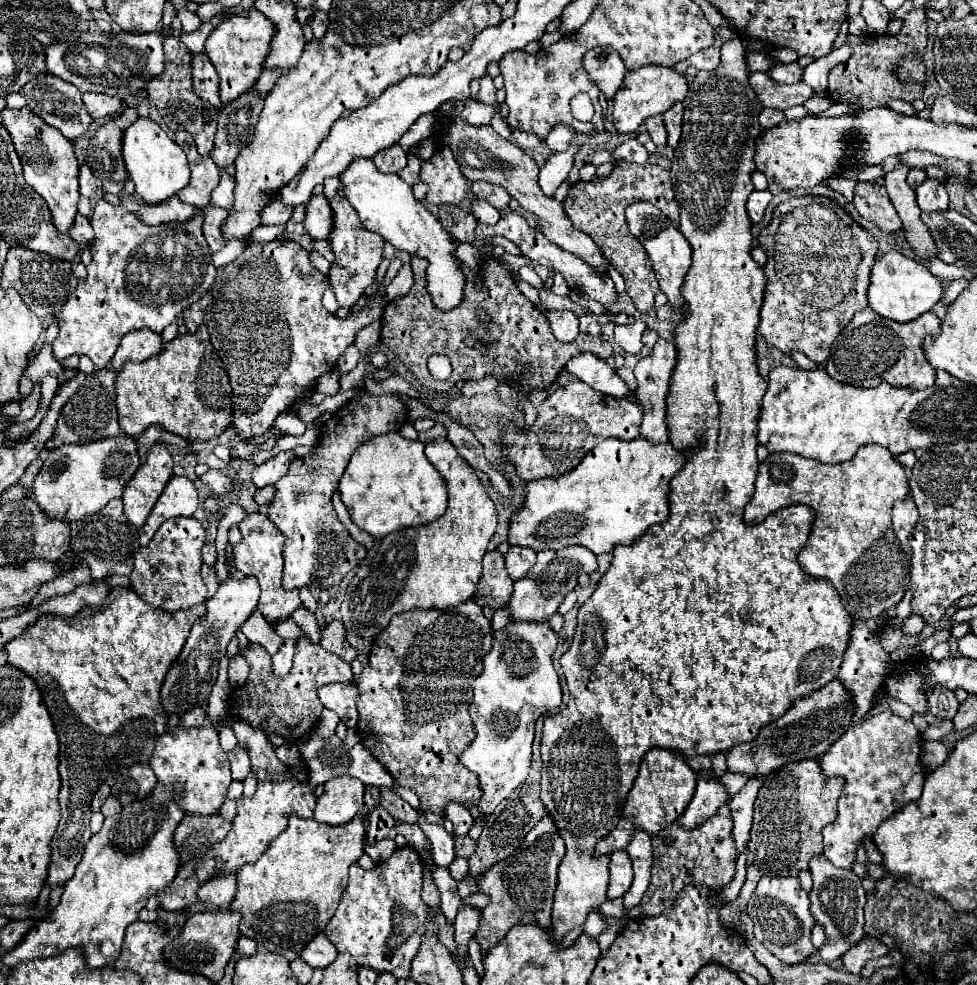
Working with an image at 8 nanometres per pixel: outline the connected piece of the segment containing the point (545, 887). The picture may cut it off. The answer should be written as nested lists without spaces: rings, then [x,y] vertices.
[[[547,815],[527,833],[523,843],[503,861],[481,871],[475,879],[477,891],[489,895],[489,905],[481,911],[481,923],[475,939],[481,945],[485,957],[513,925],[537,925],[547,929],[551,925],[551,903],[557,885],[557,867],[565,855],[565,843],[553,827],[553,819]]]

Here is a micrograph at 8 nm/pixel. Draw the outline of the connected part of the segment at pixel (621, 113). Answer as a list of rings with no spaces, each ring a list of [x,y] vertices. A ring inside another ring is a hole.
[[[645,65],[637,71],[627,71],[623,85],[619,87],[617,95],[613,97],[613,125],[617,133],[635,133],[639,125],[653,117],[669,111],[675,103],[683,101],[687,95],[687,81],[685,75],[657,65]]]

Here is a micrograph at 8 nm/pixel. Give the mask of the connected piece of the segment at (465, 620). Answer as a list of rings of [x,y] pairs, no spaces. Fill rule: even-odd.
[[[467,599],[449,609],[415,609],[399,613],[391,623],[373,639],[369,665],[359,675],[359,735],[361,743],[385,763],[391,777],[413,789],[421,799],[421,809],[443,815],[447,803],[473,803],[477,805],[477,779],[457,763],[457,755],[471,743],[475,731],[469,719],[469,701],[473,697],[471,685],[481,673],[481,659],[493,641],[491,623],[485,619],[481,607]]]

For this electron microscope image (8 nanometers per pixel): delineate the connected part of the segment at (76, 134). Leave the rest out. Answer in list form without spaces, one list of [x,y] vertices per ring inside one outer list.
[[[37,75],[37,79],[31,79],[23,87],[23,93],[27,95],[29,109],[35,115],[39,115],[47,125],[59,129],[69,141],[75,141],[89,131],[91,117],[85,109],[83,99],[81,99],[81,91],[77,87],[73,87],[71,83],[65,83],[63,79],[57,79],[53,75]]]

